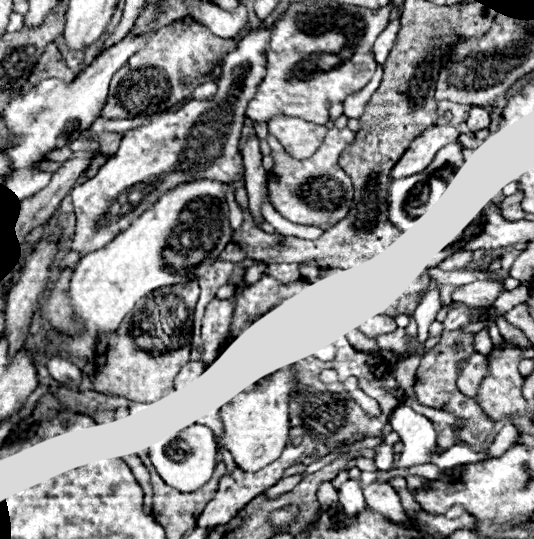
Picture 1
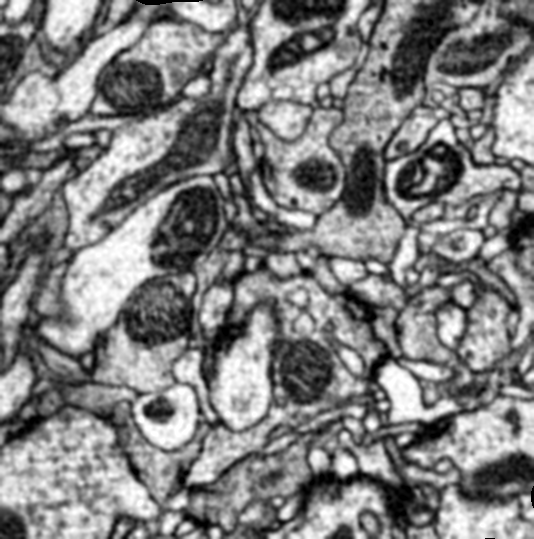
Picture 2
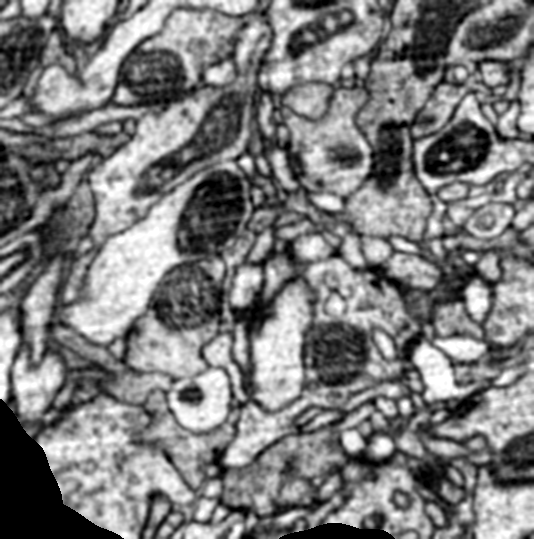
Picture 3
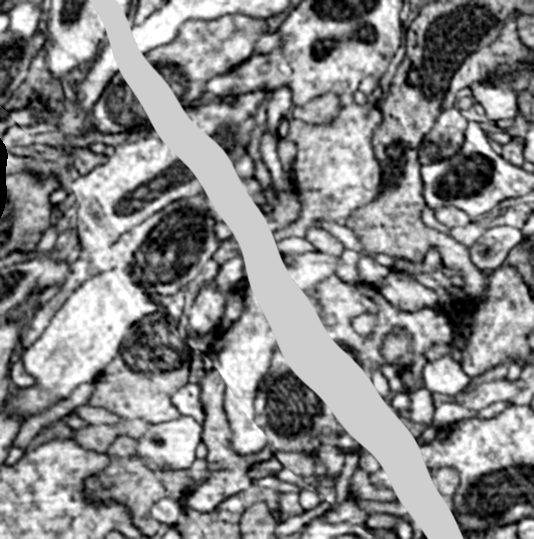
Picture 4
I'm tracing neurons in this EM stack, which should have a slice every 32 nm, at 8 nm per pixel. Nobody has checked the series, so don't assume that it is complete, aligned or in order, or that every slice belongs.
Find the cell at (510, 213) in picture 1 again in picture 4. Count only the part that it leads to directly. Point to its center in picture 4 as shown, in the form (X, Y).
(513, 152)

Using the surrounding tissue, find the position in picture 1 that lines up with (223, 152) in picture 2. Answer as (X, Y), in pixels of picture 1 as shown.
(230, 160)

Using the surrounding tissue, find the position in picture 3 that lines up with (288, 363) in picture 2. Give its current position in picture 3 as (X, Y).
(319, 345)

